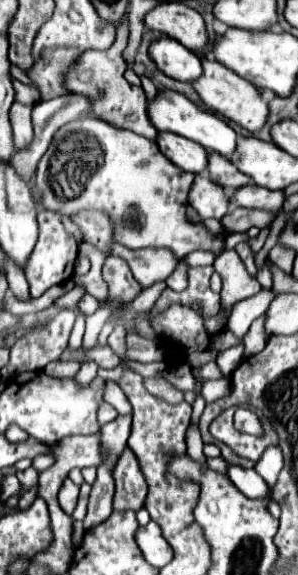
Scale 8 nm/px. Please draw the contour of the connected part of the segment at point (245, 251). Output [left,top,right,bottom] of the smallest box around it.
[235,242,257,278]

